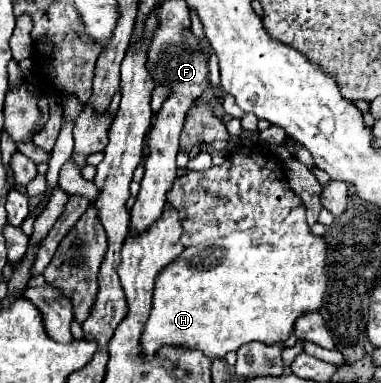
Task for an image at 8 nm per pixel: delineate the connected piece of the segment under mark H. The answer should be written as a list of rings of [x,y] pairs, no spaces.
[[[295,208],[283,222],[279,230],[269,228],[249,228],[243,232],[233,232],[227,238],[215,240],[211,246],[193,246],[161,270],[155,284],[151,316],[145,324],[141,336],[143,352],[153,358],[161,344],[197,348],[209,358],[223,358],[227,352],[239,350],[241,344],[259,340],[263,344],[281,344],[287,340],[295,328],[295,320],[307,312],[317,312],[325,300],[327,290],[327,240],[315,236],[305,222],[305,208]]]

